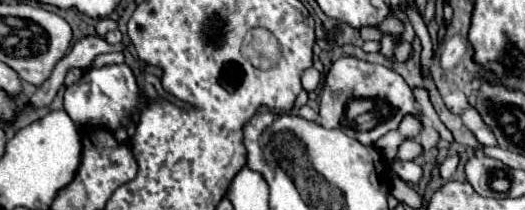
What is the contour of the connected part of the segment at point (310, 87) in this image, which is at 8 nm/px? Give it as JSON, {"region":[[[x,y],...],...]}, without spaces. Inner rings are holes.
{"region":[[[309,67],[305,73],[303,73],[303,87],[305,91],[315,91],[319,87],[319,81],[321,81],[321,73],[315,69],[315,67]]]}

